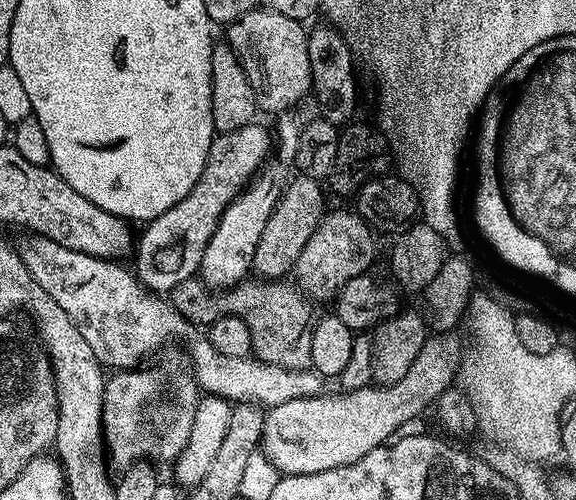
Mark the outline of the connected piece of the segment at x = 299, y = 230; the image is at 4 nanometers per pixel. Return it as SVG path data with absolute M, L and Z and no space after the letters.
M295 174L294 180L287 187L281 188L278 204L267 217L264 231L260 233L260 241L254 246L253 274L267 281L282 281L294 270L294 262L300 257L304 245L308 245L308 237L317 229L323 217L322 187L323 184L306 175Z

